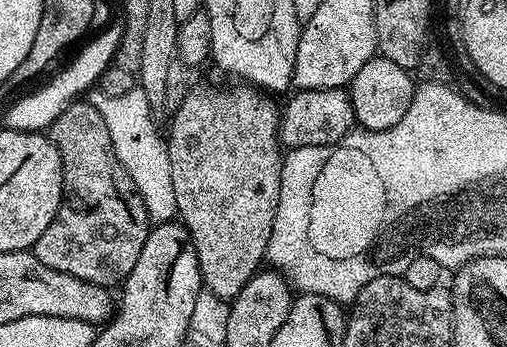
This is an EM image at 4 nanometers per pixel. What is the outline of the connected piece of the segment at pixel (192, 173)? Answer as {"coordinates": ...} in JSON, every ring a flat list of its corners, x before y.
{"coordinates":[[254,89,202,90,189,91,175,108,172,136,169,134,166,139,170,153,170,178,174,180,176,214,188,233,191,250,196,253,203,286,220,300,231,301,261,270,268,253,283,169,280,111,268,100,271,98]]}

